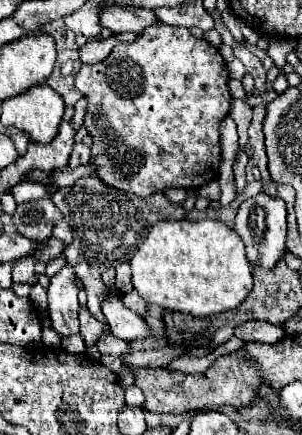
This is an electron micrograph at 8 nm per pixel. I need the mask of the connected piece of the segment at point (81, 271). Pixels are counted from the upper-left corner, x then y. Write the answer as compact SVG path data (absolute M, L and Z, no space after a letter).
M95 175L79 179L73 187L55 191L51 199L63 213L63 219L71 225L73 241L65 245L63 253L75 267L77 277L83 279L83 285L87 285L87 308L98 321L105 321L100 305L107 291L103 281L99 281L99 273L109 267L117 267L123 261L129 261L137 245L147 237L151 225L161 219L183 219L187 213L181 203L169 201L163 193L153 193L141 199L133 193L119 191L99 181L99 177Z

